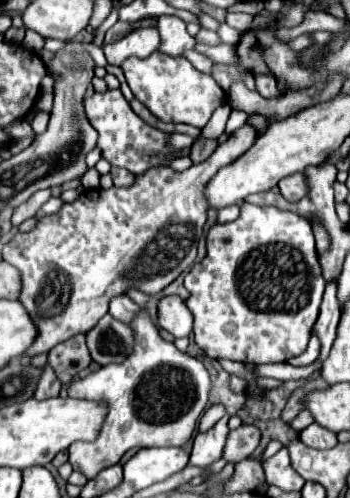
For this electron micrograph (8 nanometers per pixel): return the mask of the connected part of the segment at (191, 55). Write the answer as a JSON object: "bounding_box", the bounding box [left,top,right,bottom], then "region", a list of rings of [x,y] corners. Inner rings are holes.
{"bounding_box":[183,50,212,75],"region":[[[195,50],[187,51],[183,56],[188,59],[197,70],[212,75],[212,61],[206,56]]]}

